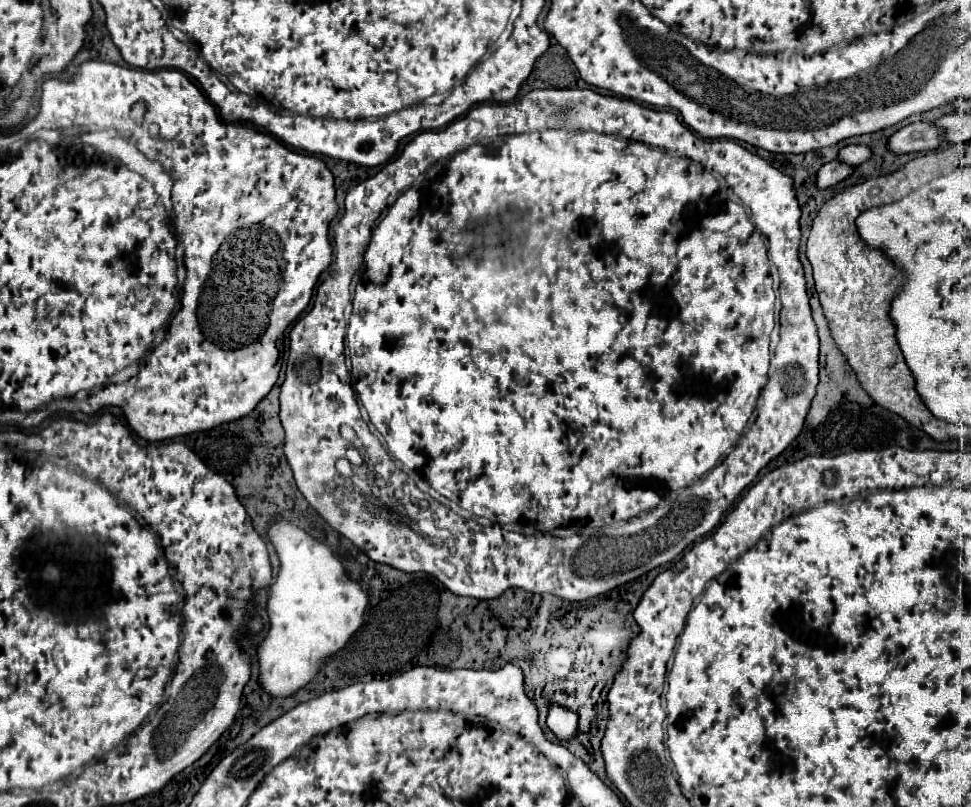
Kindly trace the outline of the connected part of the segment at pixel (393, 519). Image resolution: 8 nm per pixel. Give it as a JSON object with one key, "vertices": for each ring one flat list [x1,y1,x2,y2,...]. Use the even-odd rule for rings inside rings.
{"vertices":[[536,89,510,105,482,103,470,109,462,119,456,119,452,125,448,125,448,129,424,131,416,135,404,147,398,159,384,165,380,173,376,173,374,177,362,181,360,185,348,191,344,215,334,227,334,249,336,249,334,275,326,275,326,279,318,287,314,307,292,327,288,335,290,357,286,367,286,379,282,383,282,393,280,393,280,421,286,429,284,453,292,467,298,489,308,499,308,503,338,533,342,533,356,547,366,551,366,555,372,561,386,563,406,573,416,573,416,571,430,573,430,576,442,581,452,593,474,597,474,599,494,599,494,597,500,597,506,589,514,589,514,585,520,585,520,589,530,593,554,593,556,597,562,597,566,601,584,601,588,597,612,591,614,587,626,581,632,581,640,577,642,573,672,561,692,541,712,531,720,523,722,513,754,481,758,471,766,467,770,459,780,455,796,439,796,435,800,433,804,425,806,413,810,409,810,401,816,393,818,333,816,333,816,323,812,319,812,311,808,305,802,263,798,259,798,245,802,237,798,219,800,219,800,207,796,201,796,193,792,189,792,179,780,173,778,169,774,169,772,165,768,165,762,157,750,153,748,149,744,149,742,145,734,141,726,141,726,139,706,141,702,137,696,137,690,129,686,129,678,121,678,117,672,111,642,107,630,99,602,95,592,89],[710,173,718,173,717,176,724,177,725,185,720,187,718,179],[390,197,398,197,398,199,388,209,388,213,382,217,382,221,376,225,372,233,374,221,390,205],[348,362,352,362,352,375,356,379,358,399,368,411,374,427,382,433,387,450,398,467,401,468,403,465,420,473,432,489,436,489,440,495,448,497,450,501,458,503,464,510,464,514,459,516,464,519,462,547,454,549,454,529,447,529,443,521,438,519,416,521,416,529,423,523,423,531,418,533,406,521,400,521,398,513,392,513,380,507,378,497,384,497,380,493,380,487,393,484,396,485,393,488,402,488,408,477,396,468,378,438,362,419,356,393,350,381,350,373,348,373,348,368,351,368],[752,411,757,412,756,421,753,425,748,425,748,417,753,414],[346,439,352,442,355,448,363,451,361,455,365,457,366,467,378,473,375,483,358,487,346,481,340,473,336,473,334,463,350,447],[682,487,686,489,674,495,674,509,672,509,672,503,658,505,670,491,676,491],[598,527,604,527,606,533,582,531,582,529,598,529],[540,531,560,531,560,533,566,531,570,537,554,537,550,533]]}

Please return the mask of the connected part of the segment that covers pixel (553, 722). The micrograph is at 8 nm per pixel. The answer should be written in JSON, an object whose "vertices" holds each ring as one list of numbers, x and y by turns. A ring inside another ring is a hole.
{"vertices":[[550,703,548,727,550,727,550,731,554,731,554,735,558,739,570,739,576,733,576,725,578,725,576,713,572,713,570,709,566,709,558,703]]}

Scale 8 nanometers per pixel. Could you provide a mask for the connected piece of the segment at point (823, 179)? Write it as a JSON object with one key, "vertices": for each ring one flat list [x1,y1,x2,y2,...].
{"vertices":[[830,161,830,163,824,163,820,169,818,169,818,173,816,173,816,185,818,187,822,187,822,189,826,189,826,187,830,187,830,185,836,185,836,183,840,183,842,179,846,179,848,175,852,173,852,167,848,167,846,163,842,163,842,161]]}

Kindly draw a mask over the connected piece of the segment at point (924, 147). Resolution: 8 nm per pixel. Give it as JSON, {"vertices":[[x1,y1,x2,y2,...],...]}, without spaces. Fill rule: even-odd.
{"vertices":[[922,121,902,127,888,139,888,149,896,155,930,151,940,145,942,145,940,131,936,131,932,123,922,123]]}

